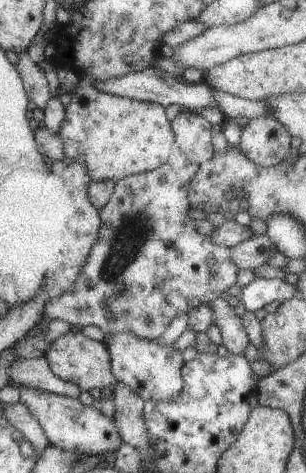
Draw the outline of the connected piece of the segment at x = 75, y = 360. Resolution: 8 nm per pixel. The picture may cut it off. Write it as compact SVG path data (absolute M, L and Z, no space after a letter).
M79 328L72 329L53 341L45 351L45 356L54 375L64 381L75 383L82 392L90 391L90 389L100 389L102 391L108 385L114 390L118 385L119 381L112 373L110 353L108 353L106 343L86 337Z

